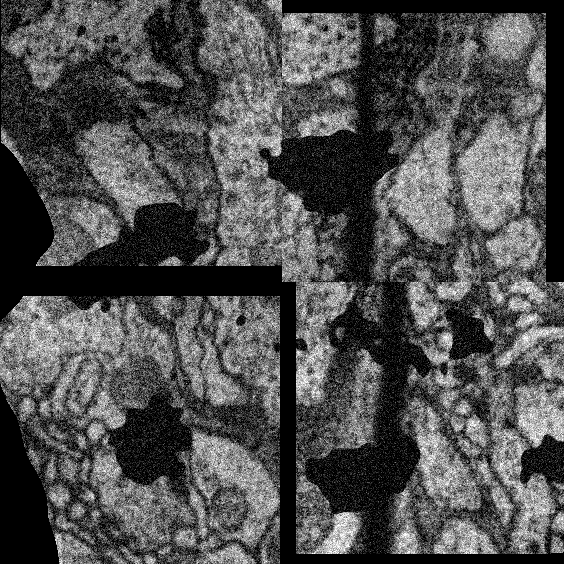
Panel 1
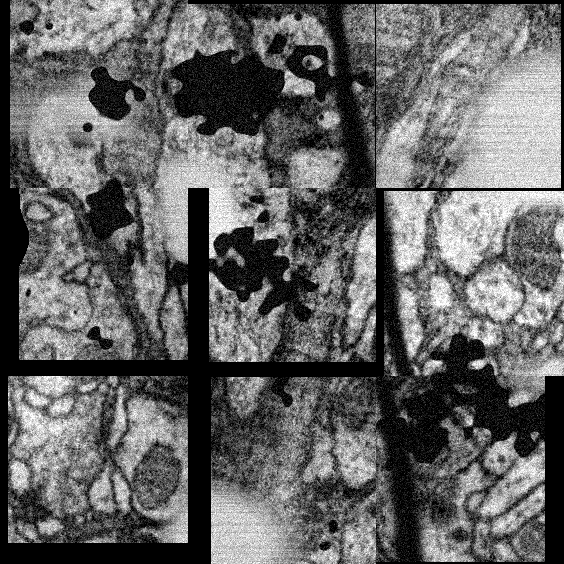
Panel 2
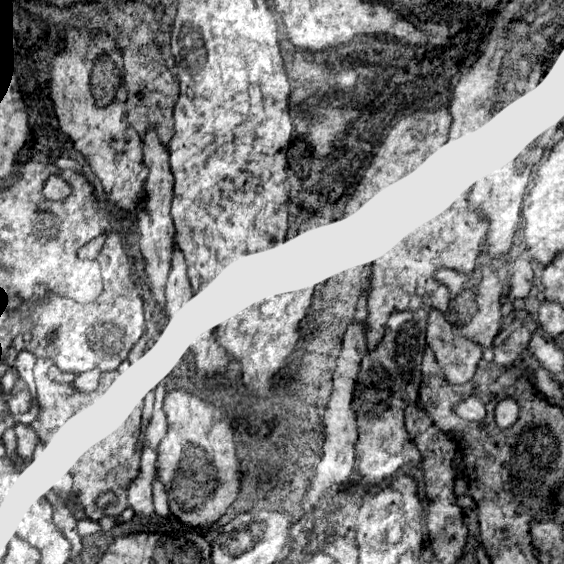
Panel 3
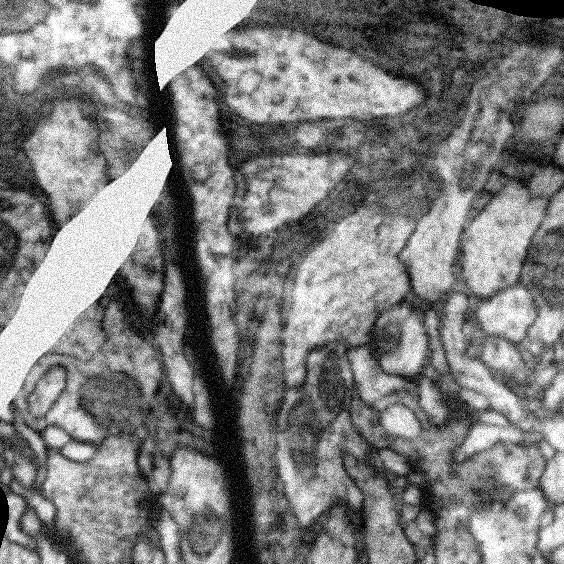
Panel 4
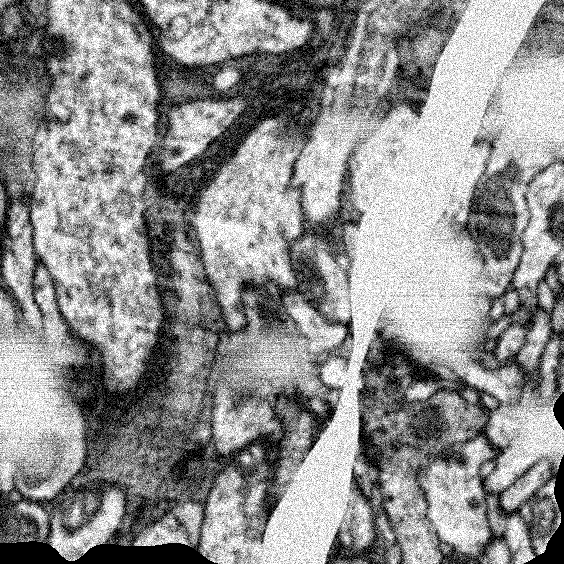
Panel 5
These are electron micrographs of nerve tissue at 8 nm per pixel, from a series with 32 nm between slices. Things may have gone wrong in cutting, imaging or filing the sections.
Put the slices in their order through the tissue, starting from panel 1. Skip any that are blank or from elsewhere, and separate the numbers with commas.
1, 4, 5, 2, 3

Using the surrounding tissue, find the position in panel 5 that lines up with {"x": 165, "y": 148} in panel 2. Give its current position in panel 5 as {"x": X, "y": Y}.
{"x": 47, "y": 105}

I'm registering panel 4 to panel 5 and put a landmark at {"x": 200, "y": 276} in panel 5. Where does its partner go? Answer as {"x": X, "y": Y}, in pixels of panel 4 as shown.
{"x": 278, "y": 334}

